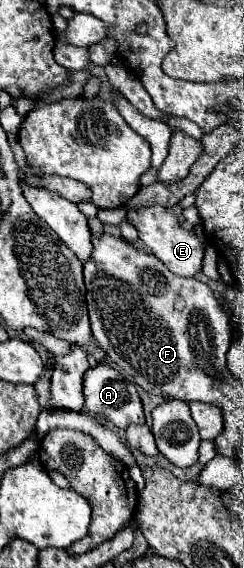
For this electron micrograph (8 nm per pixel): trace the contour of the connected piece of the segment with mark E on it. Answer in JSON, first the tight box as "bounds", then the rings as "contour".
{"bounds":[127,206,205,276],"contour":[[[147,206],[145,210],[127,210],[127,218],[137,228],[141,242],[155,254],[173,274],[179,276],[195,276],[201,272],[205,242],[195,234],[195,230],[181,228],[179,220],[163,206]]]}

